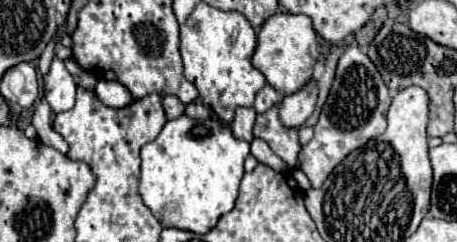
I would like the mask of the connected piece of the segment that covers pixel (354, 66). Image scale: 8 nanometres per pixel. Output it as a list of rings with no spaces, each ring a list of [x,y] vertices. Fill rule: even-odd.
[[[349,45],[341,55],[331,85],[329,97],[323,105],[315,125],[315,137],[299,153],[299,169],[307,175],[313,189],[319,189],[327,175],[357,147],[381,135],[387,127],[387,111],[391,105],[389,89],[377,71],[375,63],[361,51],[359,45]]]

